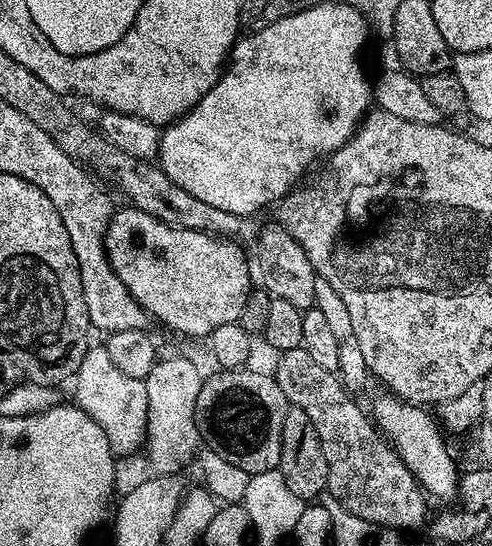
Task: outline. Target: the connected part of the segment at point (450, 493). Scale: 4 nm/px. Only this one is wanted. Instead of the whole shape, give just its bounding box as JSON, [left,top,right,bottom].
[374,396,458,499]

